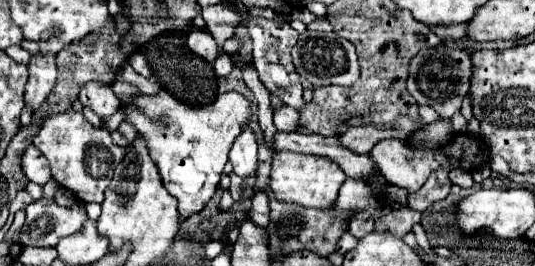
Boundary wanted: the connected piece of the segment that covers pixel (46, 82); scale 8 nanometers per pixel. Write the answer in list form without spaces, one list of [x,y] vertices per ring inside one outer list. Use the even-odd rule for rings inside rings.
[[[36,53],[28,63],[28,69],[30,79],[26,83],[24,103],[32,113],[36,113],[38,109],[42,109],[42,105],[46,105],[46,97],[56,85],[56,61],[52,55]]]

